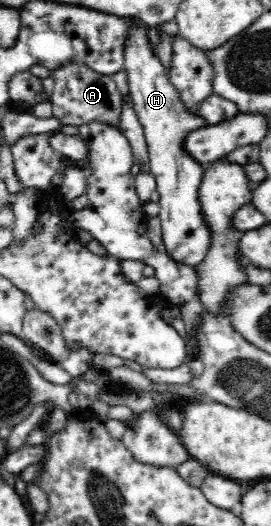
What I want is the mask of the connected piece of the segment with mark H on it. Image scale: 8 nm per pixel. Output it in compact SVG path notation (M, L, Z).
M130 18L130 31L128 31L128 39L126 39L126 49L124 49L124 73L128 78L129 93L133 108L140 120L147 141L147 151L149 154L149 165L152 176L156 178L156 189L160 196L158 203L160 204L160 224L162 224L162 237L165 249L167 249L168 257L176 260L180 264L188 264L197 266L208 253L208 249L212 247L212 231L206 224L203 217L203 210L200 206L199 188L205 173L202 164L198 163L194 157L184 148L188 133L196 129L200 129L207 123L200 117L196 116L184 106L184 102L180 100L178 90L174 88L172 82L168 79L168 70L162 66L157 55L154 55L149 45L147 36L148 25L145 25L139 19Z

